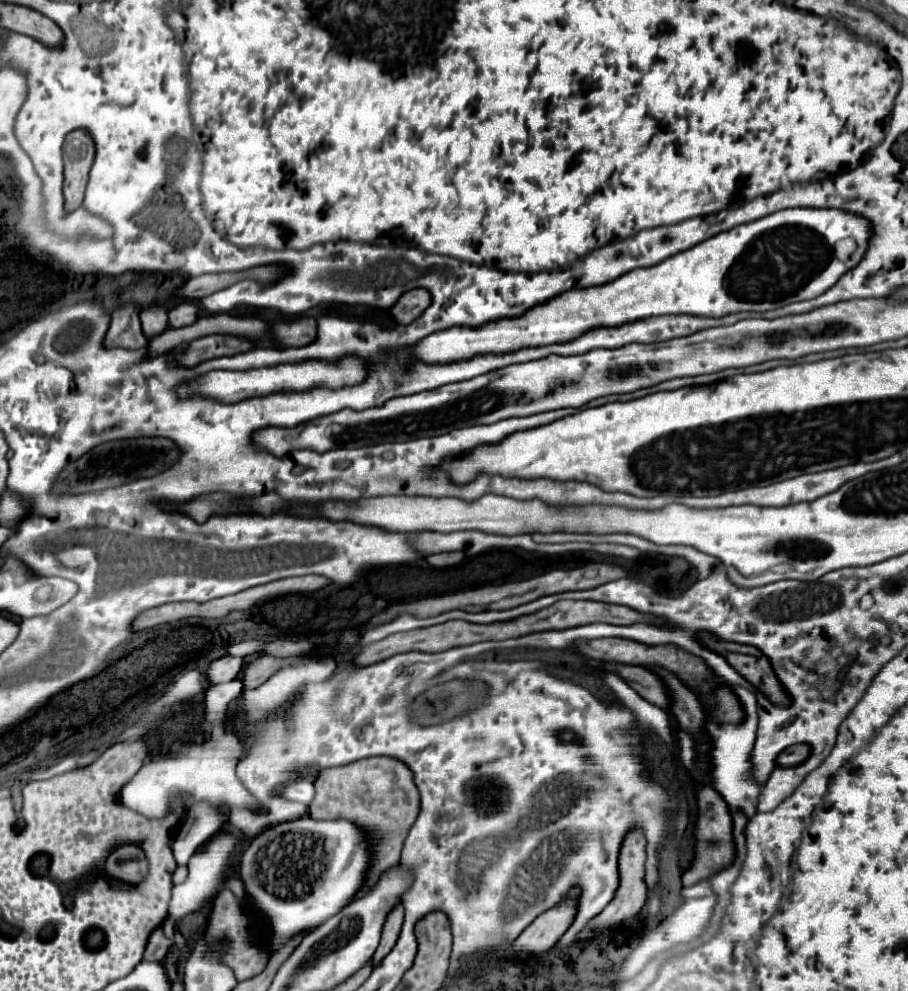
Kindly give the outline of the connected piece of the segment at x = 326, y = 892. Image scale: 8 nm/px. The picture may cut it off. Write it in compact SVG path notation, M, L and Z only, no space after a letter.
M309 816L277 824L253 838L241 856L239 874L255 906L269 916L273 952L297 932L321 926L353 900L369 868L367 846L355 824L347 820L317 822Z

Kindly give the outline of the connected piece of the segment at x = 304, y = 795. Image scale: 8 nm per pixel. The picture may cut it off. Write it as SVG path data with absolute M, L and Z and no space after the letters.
M295 780L295 782L289 782L283 790L281 790L281 798L285 800L291 800L291 802L301 802L305 806L311 804L313 800L313 782L309 780Z

